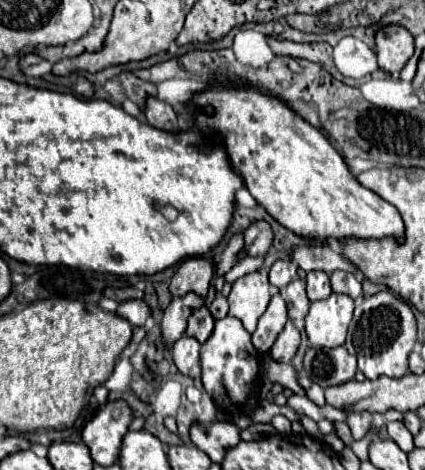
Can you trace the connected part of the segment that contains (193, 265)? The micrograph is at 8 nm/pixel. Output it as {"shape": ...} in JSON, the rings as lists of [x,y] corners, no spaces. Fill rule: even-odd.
{"shape":[[[191,257],[181,263],[169,283],[169,291],[175,297],[183,297],[189,291],[205,297],[209,281],[213,277],[213,263],[205,257]]]}

